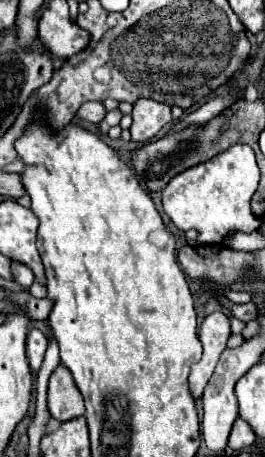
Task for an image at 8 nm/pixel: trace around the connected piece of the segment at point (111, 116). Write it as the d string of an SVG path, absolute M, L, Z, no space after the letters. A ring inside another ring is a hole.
M112 110L112 112L106 112L104 120L98 124L100 132L102 132L102 134L106 134L106 132L108 132L112 126L116 126L116 124L120 122L120 118L122 118L122 112L120 112L120 110Z

